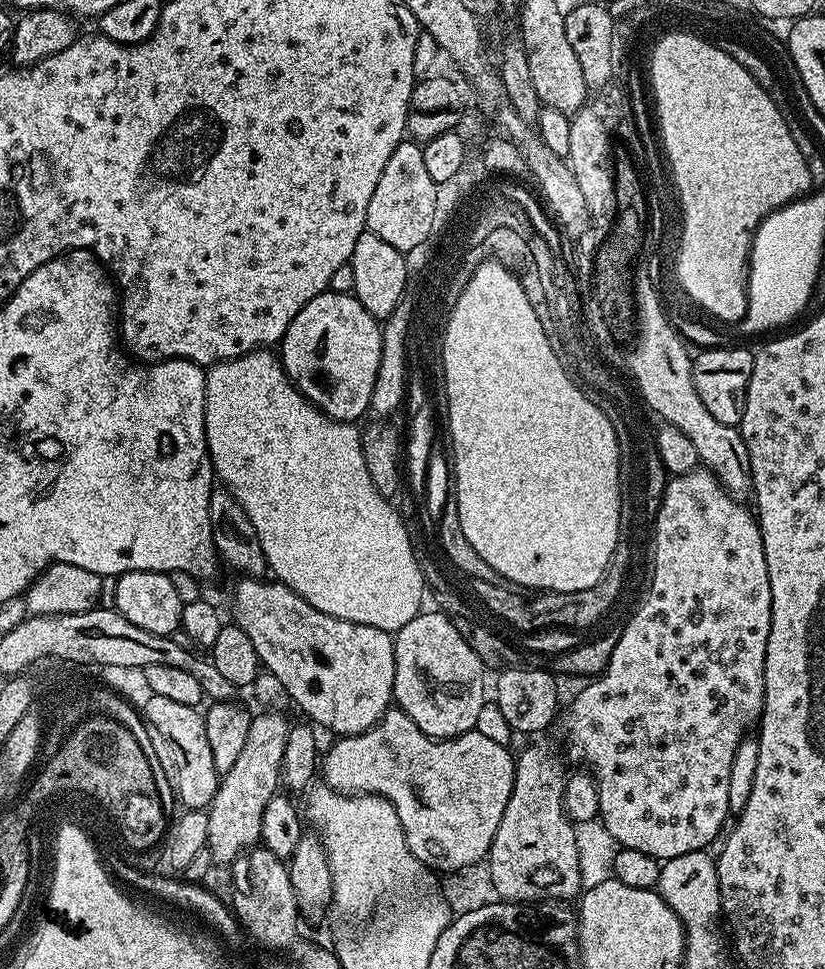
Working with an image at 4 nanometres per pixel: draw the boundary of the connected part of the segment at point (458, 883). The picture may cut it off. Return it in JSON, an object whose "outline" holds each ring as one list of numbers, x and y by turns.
{"outline":[[391,707,384,713,383,718,368,731,364,731,360,735,344,736,334,740,334,744,329,748,327,754,323,755,320,762,321,775,324,774,323,783,340,792,344,795,374,795,386,797,398,812,399,822,402,823,402,830,406,835,406,844,410,848,410,852,414,854,419,861,422,861,425,867,429,869,436,869,442,872,458,872,448,877,441,883,441,895,445,903,449,907,449,911,455,915,468,913,470,910,481,909,482,906,488,905,492,902,492,879,489,876,487,865,480,864,480,866,472,866,480,861,480,863,487,857,489,848,493,844,494,835,498,830,498,825,505,814,506,805,510,800,510,794,513,790,513,778,516,772,515,757,510,750,497,744,497,742,480,734,476,729,462,733,452,737,448,740,437,740,436,737,427,735,424,731,416,726,412,719,405,714,404,711,397,707]]}

